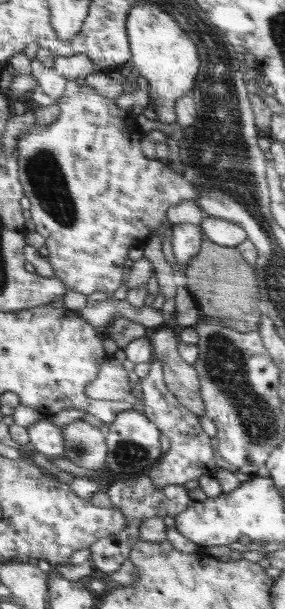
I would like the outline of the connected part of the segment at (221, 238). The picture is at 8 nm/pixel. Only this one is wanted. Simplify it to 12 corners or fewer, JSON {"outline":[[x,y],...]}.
{"outline":[[204,217],[203,233],[219,246],[241,245],[250,236],[237,222]]}

